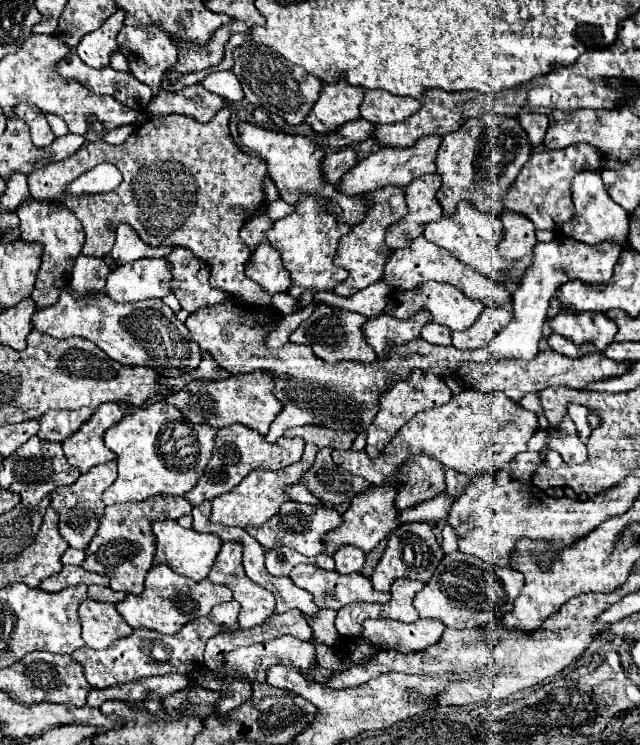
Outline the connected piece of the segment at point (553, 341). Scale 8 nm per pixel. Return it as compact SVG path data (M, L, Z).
M550 334L548 344L552 346L552 350L556 350L560 354L566 354L566 356L582 356L582 354L596 352L596 348L592 344L584 344L584 346L576 348L576 344L572 340L568 340L568 338L560 336L560 334Z

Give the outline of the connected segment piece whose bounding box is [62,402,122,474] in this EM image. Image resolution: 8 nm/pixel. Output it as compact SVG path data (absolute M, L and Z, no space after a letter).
M106 402L94 410L94 416L62 444L68 464L86 474L92 466L116 462L116 454L104 444L104 432L114 426L114 422L120 422L120 418L122 410L116 402Z

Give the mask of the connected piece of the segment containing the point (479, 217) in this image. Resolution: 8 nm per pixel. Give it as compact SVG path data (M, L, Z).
M460 202L456 208L456 214L442 216L440 220L426 224L426 230L424 230L426 240L438 244L440 248L446 248L450 254L454 254L454 258L458 258L462 264L472 266L476 272L484 274L490 282L504 282L514 268L514 262L508 262L498 254L500 236L504 236L502 222L488 214L478 212L468 202Z

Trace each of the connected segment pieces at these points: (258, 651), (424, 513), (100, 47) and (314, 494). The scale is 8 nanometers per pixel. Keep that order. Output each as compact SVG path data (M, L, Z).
M280 636L276 640L270 642L262 642L262 644L252 644L252 646L244 646L244 648L236 648L226 656L226 664L220 668L220 672L224 676L232 674L234 678L246 678L250 682L264 682L266 680L266 672L268 666L274 664L282 664L282 666L292 666L292 668L304 668L308 670L310 666L316 664L314 658L314 646L310 642L302 642L298 638L290 638L290 636Z
M438 494L436 498L422 502L416 508L410 508L410 522L422 522L422 520L446 520L452 500L450 494Z
M118 10L112 18L108 18L98 30L86 34L76 52L78 56L92 68L106 68L110 64L112 54L118 50L116 34L124 24L124 10Z
M324 448L318 452L312 470L304 474L304 486L290 486L288 494L296 502L304 502L310 506L338 506L350 504L356 494L366 492L372 484L360 476L354 476L332 462L332 450Z

